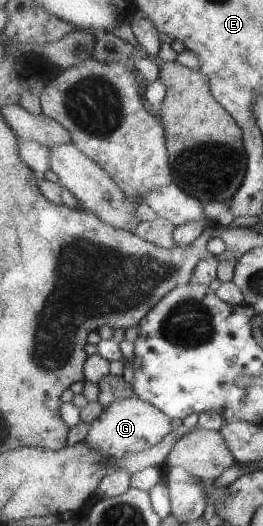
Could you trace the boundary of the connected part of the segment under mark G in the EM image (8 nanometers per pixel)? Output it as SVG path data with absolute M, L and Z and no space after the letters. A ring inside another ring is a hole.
M134 395L114 401L90 426L84 443L114 458L122 458L126 454L143 452L160 443L172 431L172 418L158 406Z

